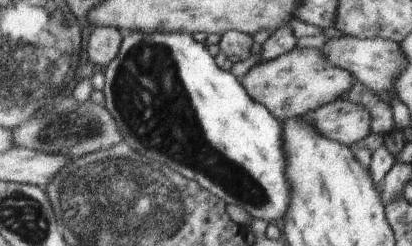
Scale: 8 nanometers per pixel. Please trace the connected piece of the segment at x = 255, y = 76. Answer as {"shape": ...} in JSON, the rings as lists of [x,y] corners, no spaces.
{"shape":[[[295,48],[262,63],[254,64],[241,83],[253,100],[270,107],[278,119],[300,118],[316,108],[334,102],[354,86],[351,72],[331,64],[318,48]]]}

